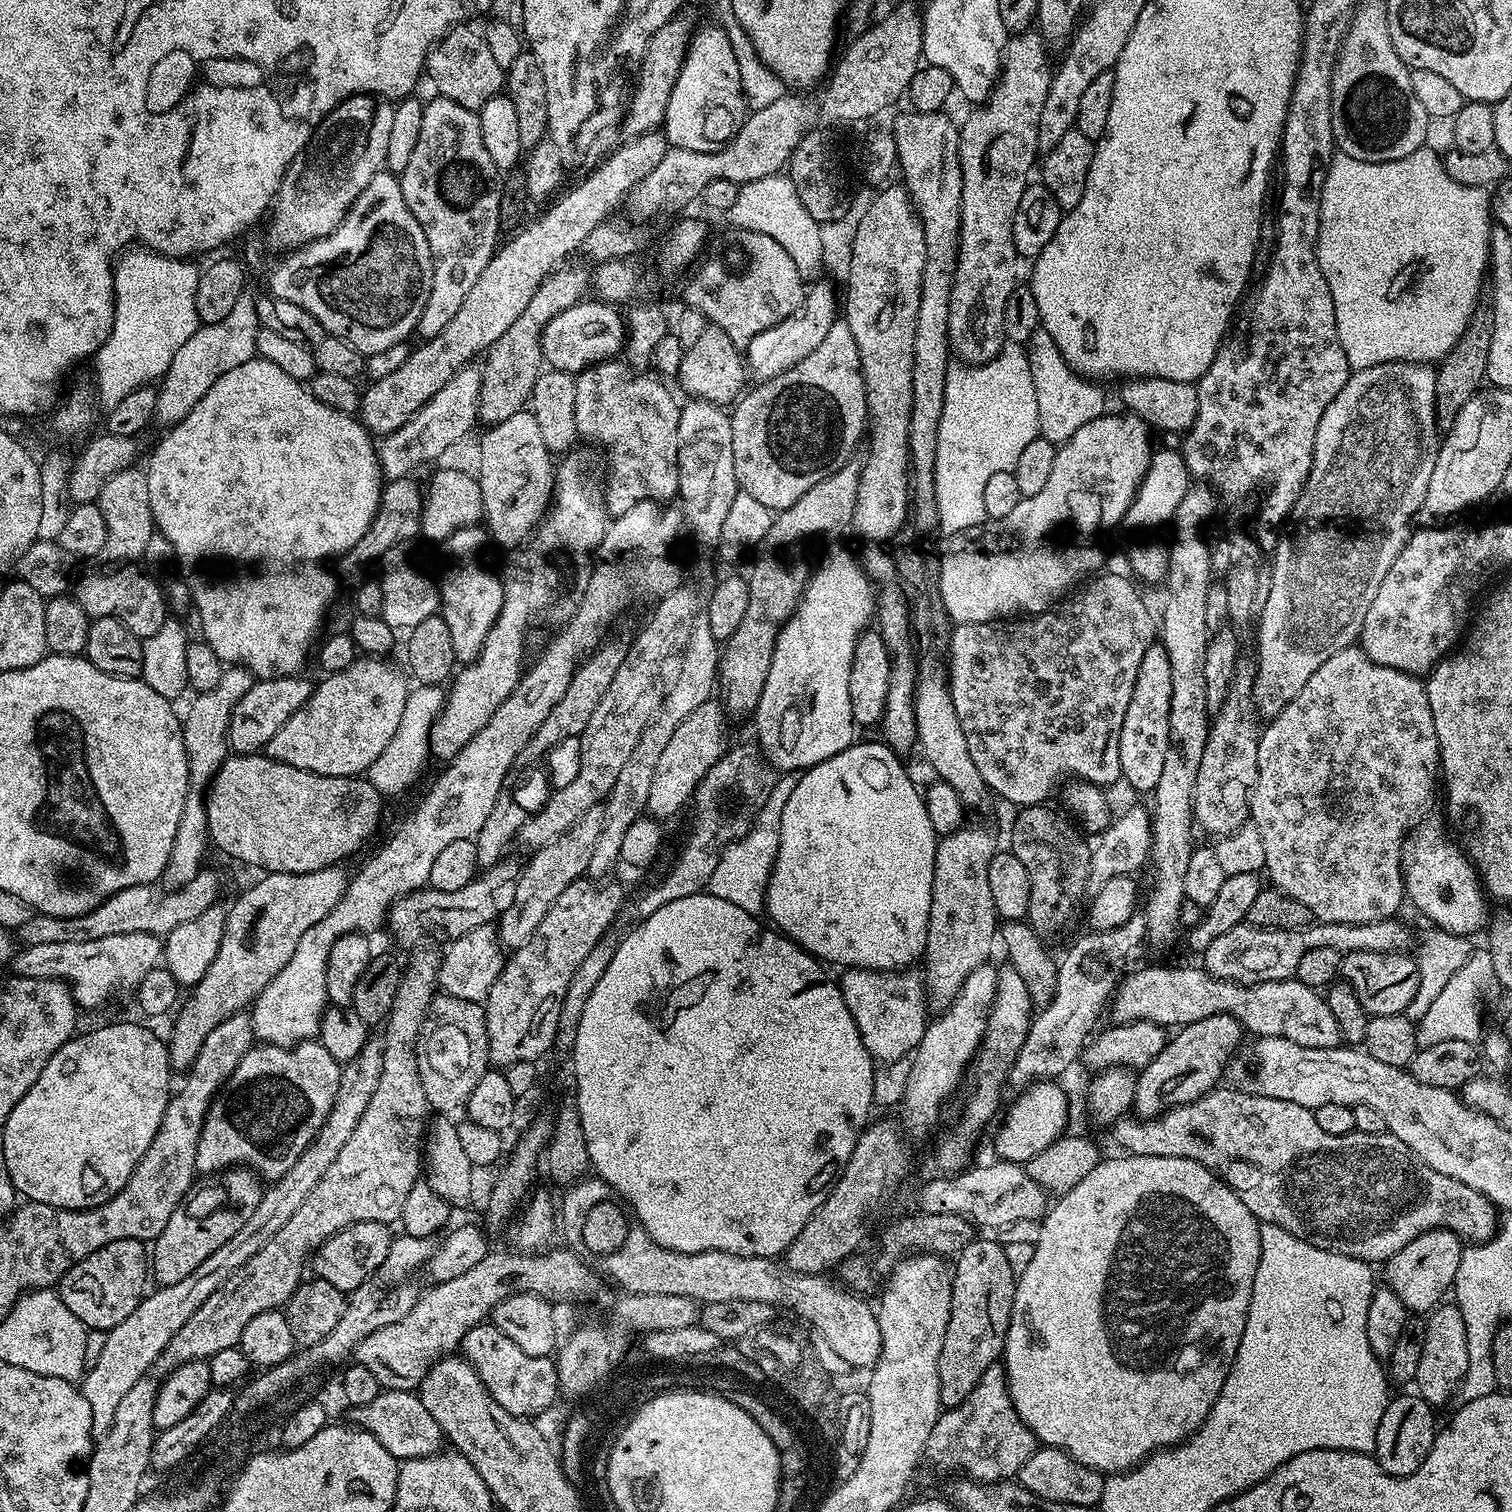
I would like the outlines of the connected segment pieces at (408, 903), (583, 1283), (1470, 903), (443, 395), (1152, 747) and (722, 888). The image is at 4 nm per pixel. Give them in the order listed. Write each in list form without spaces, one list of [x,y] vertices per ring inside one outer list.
[[[505,858],[500,860],[492,868],[483,869],[466,886],[462,886],[462,890],[454,890],[447,892],[446,890],[438,890],[431,886],[420,888],[416,892],[406,894],[402,898],[398,898],[392,903],[392,909],[388,911],[386,921],[387,931],[392,931],[392,936],[407,950],[415,949],[417,946],[423,945],[433,936],[436,940],[444,940],[451,942],[462,938],[462,934],[466,934],[470,930],[478,930],[478,926],[486,926],[493,922],[499,921],[500,915],[506,910],[510,910],[510,902],[514,902],[514,886],[516,879],[520,877],[521,861]]]
[[[559,1247],[553,1252],[543,1250],[535,1254],[517,1250],[489,1251],[488,1256],[482,1258],[478,1266],[466,1270],[466,1274],[433,1283],[429,1292],[428,1289],[421,1291],[410,1314],[362,1338],[354,1353],[355,1363],[370,1370],[370,1374],[378,1378],[381,1389],[416,1392],[429,1368],[445,1356],[453,1355],[463,1345],[466,1334],[491,1317],[498,1302],[519,1292],[529,1292],[549,1302],[584,1300],[594,1295],[602,1285],[596,1269],[567,1247]]]
[[[1432,819],[1416,825],[1404,844],[1402,863],[1407,903],[1412,903],[1430,923],[1437,924],[1441,933],[1475,937],[1475,932],[1482,931],[1488,924],[1489,897],[1463,848],[1449,835],[1443,823],[1440,825]]]
[[[469,366],[458,370],[422,410],[415,412],[406,423],[392,434],[381,439],[377,449],[380,469],[387,481],[398,480],[411,475],[414,468],[424,462],[432,463],[441,458],[445,450],[471,435],[477,427],[480,414],[480,391],[482,390],[482,371],[479,367]]]
[[[1153,642],[1146,650],[1142,658],[1142,666],[1138,666],[1138,678],[1134,682],[1134,692],[1130,694],[1130,704],[1126,706],[1126,718],[1122,718],[1122,734],[1118,742],[1118,758],[1120,759],[1120,775],[1123,783],[1128,783],[1136,792],[1151,793],[1158,786],[1158,778],[1162,775],[1162,762],[1166,758],[1166,746],[1170,738],[1170,658],[1166,658],[1164,645],[1159,642]]]
[[[784,774],[773,783],[770,798],[766,798],[766,806],[760,808],[752,829],[740,840],[732,841],[718,858],[718,866],[714,866],[714,874],[710,874],[706,889],[709,896],[732,902],[734,906],[753,914],[764,912],[764,895],[780,845],[782,810],[786,810],[786,802],[790,794],[794,794],[794,786],[798,786],[799,781],[799,775]]]

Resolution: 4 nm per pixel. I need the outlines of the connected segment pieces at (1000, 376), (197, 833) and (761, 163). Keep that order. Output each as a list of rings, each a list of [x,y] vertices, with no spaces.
[[[1011,342],[1005,343],[994,359],[986,361],[984,364],[975,366],[956,366],[949,367],[946,386],[949,390],[956,392],[956,412],[945,411],[944,417],[938,422],[938,450],[936,451],[936,461],[934,462],[934,494],[936,495],[936,505],[938,506],[938,518],[940,519],[938,528],[944,534],[955,534],[964,532],[968,528],[973,528],[988,520],[986,506],[982,503],[982,494],[986,487],[986,482],[994,474],[1012,471],[1012,467],[1018,462],[1018,457],[1022,454],[1023,448],[1027,443],[1032,442],[1039,435],[1039,418],[1036,391],[1034,389],[1033,375],[1030,374],[1030,362],[1025,349],[1021,345]]]
[[[235,666],[225,667],[222,678],[214,690],[208,690],[191,698],[192,705],[188,713],[183,713],[184,745],[188,759],[188,797],[182,802],[182,818],[178,818],[178,830],[174,830],[174,846],[170,850],[168,865],[164,867],[162,884],[165,889],[186,886],[205,867],[204,855],[210,852],[208,839],[208,801],[206,793],[216,776],[216,772],[224,765],[230,755],[228,727],[234,714],[234,706],[242,702],[246,690],[254,683],[251,672]]]
[[[785,94],[770,106],[749,111],[741,126],[732,136],[732,141],[717,152],[686,150],[669,147],[666,158],[642,178],[628,194],[627,215],[640,222],[648,222],[651,216],[659,212],[672,212],[675,208],[684,208],[688,203],[699,201],[702,190],[710,182],[726,178],[726,182],[749,184],[758,178],[774,176],[785,171],[794,150],[813,131],[816,124],[816,104],[808,94]]]

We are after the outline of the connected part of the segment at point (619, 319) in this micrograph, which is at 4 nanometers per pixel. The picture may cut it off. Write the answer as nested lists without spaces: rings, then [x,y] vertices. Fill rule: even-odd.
[[[583,300],[562,314],[555,315],[543,330],[542,350],[545,363],[557,372],[579,375],[589,366],[617,357],[627,339],[623,315],[601,300]]]

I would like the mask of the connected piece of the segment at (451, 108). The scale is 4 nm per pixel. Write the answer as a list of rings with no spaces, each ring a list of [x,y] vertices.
[[[436,94],[433,97],[432,101],[429,99],[425,103],[422,131],[414,146],[410,163],[404,172],[399,173],[402,198],[406,198],[410,214],[418,218],[418,226],[422,226],[422,234],[426,234],[426,242],[432,255],[430,298],[426,298],[426,306],[415,331],[421,341],[438,338],[438,334],[442,334],[442,330],[446,330],[446,326],[454,322],[454,314],[458,314],[462,302],[466,302],[466,294],[470,294],[474,282],[478,282],[482,270],[486,270],[502,236],[498,214],[502,173],[498,166],[494,166],[482,142],[479,115],[471,108],[458,106],[458,102],[450,102],[450,98],[445,96]]]

